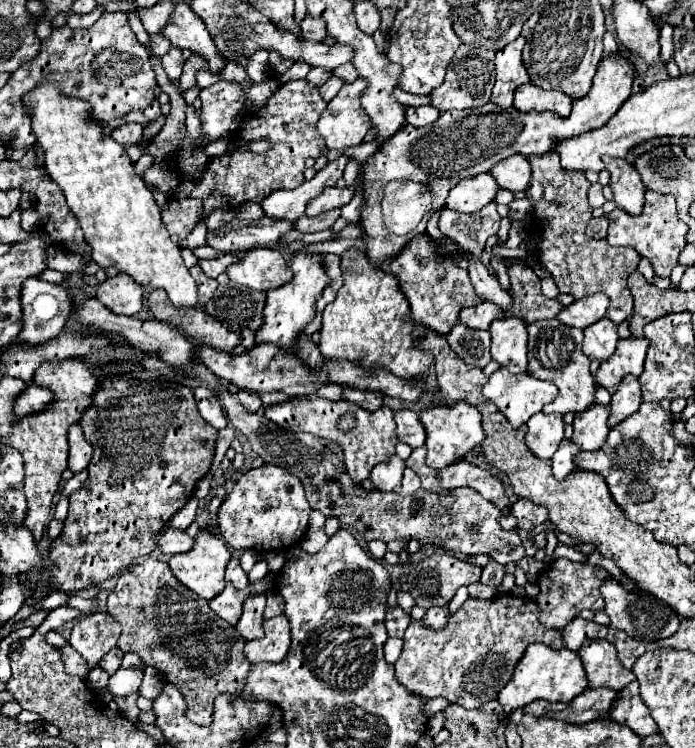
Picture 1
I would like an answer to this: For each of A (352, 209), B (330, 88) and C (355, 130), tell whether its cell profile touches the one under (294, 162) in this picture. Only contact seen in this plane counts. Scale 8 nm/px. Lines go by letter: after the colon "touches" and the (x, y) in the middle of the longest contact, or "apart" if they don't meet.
A: apart
B: touches (321, 95)
C: touches (317, 127)

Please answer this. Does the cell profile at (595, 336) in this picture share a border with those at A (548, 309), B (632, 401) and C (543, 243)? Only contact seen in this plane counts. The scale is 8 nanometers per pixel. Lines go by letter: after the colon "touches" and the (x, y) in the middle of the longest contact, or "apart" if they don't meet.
A: apart
B: apart
C: touches (611, 320)

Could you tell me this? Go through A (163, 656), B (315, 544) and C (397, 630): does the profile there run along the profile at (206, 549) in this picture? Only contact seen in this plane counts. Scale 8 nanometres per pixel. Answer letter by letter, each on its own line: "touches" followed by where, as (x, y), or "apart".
A: touches (183, 584)
B: apart
C: apart

